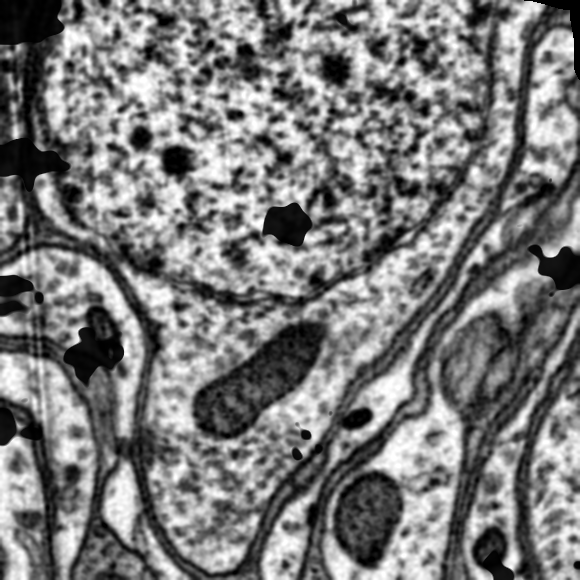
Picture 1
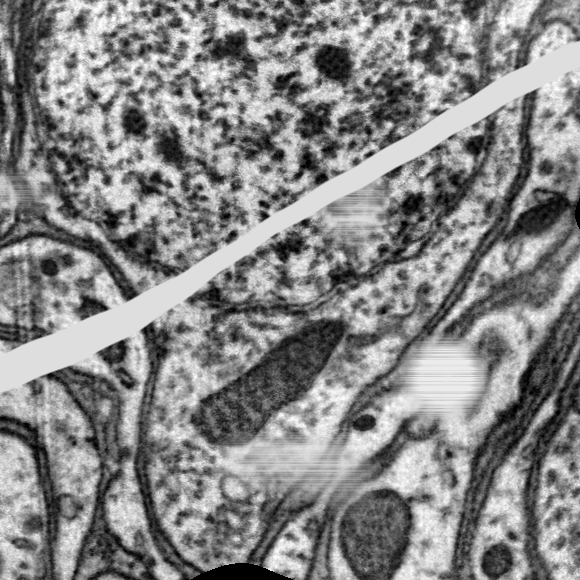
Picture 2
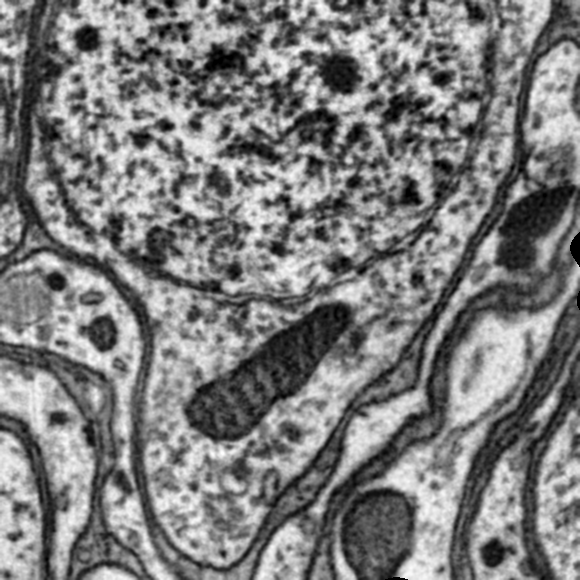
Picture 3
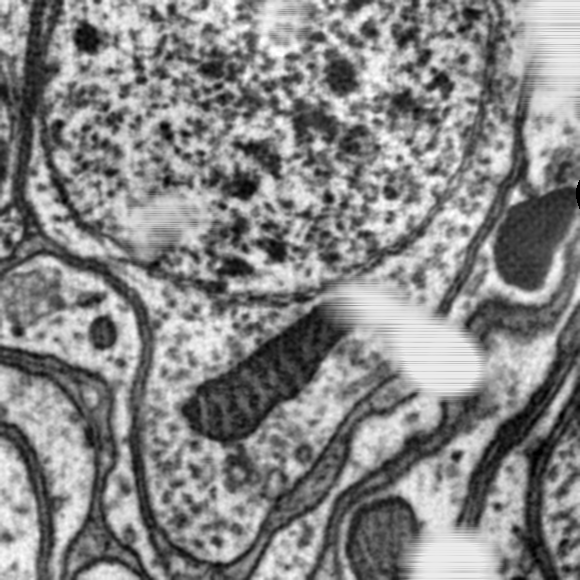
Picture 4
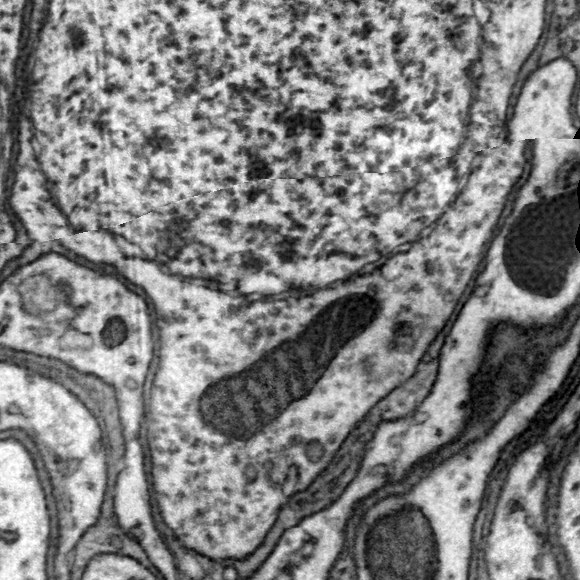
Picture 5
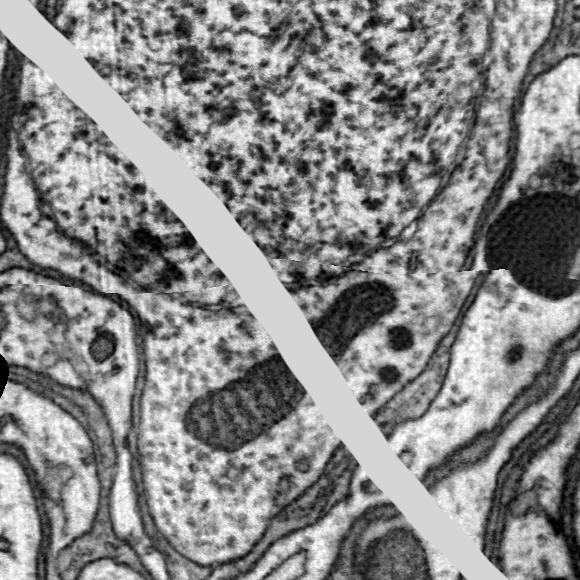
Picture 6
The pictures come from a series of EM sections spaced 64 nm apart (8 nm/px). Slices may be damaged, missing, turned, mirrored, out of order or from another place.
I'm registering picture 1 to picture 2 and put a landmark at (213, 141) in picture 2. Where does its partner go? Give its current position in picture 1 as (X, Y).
(218, 151)

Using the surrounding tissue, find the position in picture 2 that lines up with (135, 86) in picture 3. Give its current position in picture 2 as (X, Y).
(128, 72)

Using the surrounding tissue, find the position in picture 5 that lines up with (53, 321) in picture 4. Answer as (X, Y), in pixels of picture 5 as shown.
(64, 319)

